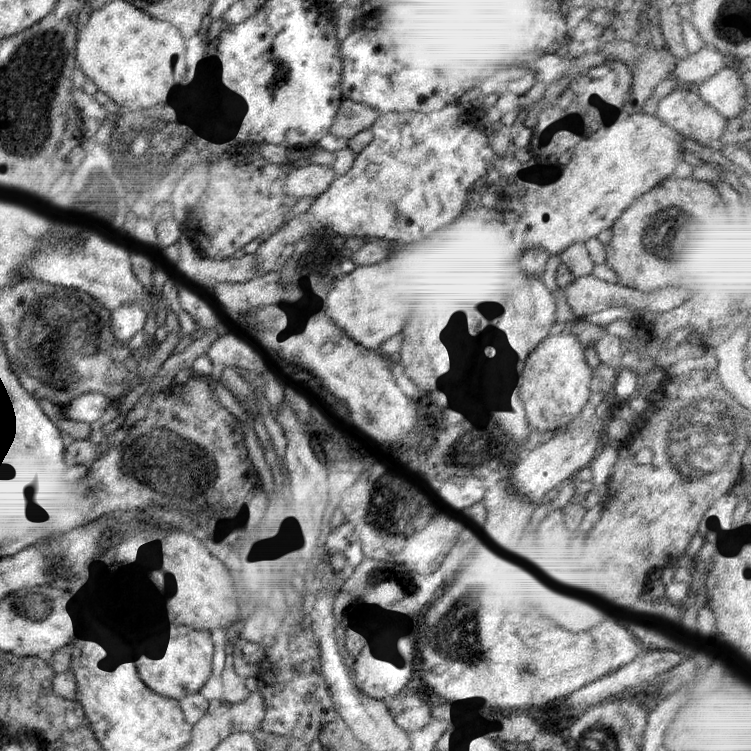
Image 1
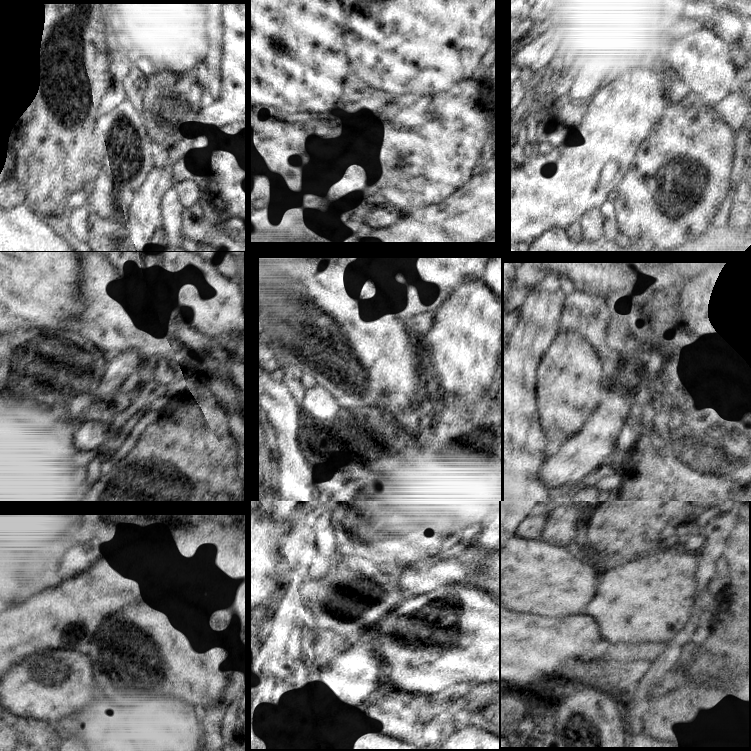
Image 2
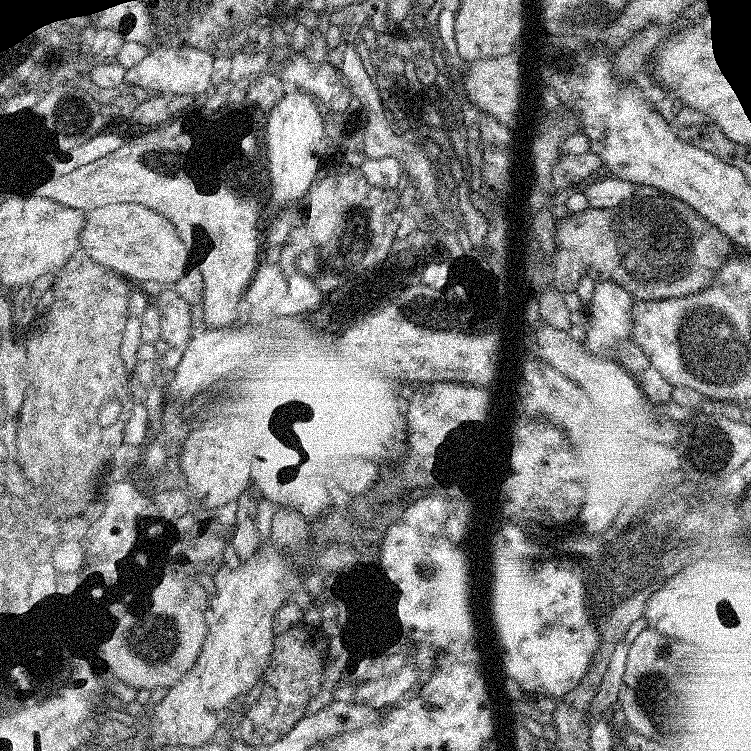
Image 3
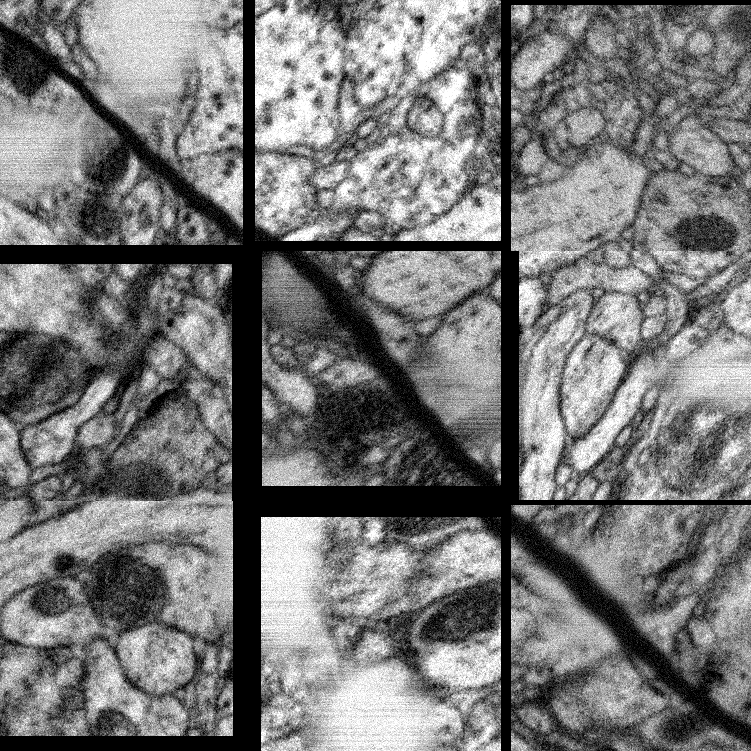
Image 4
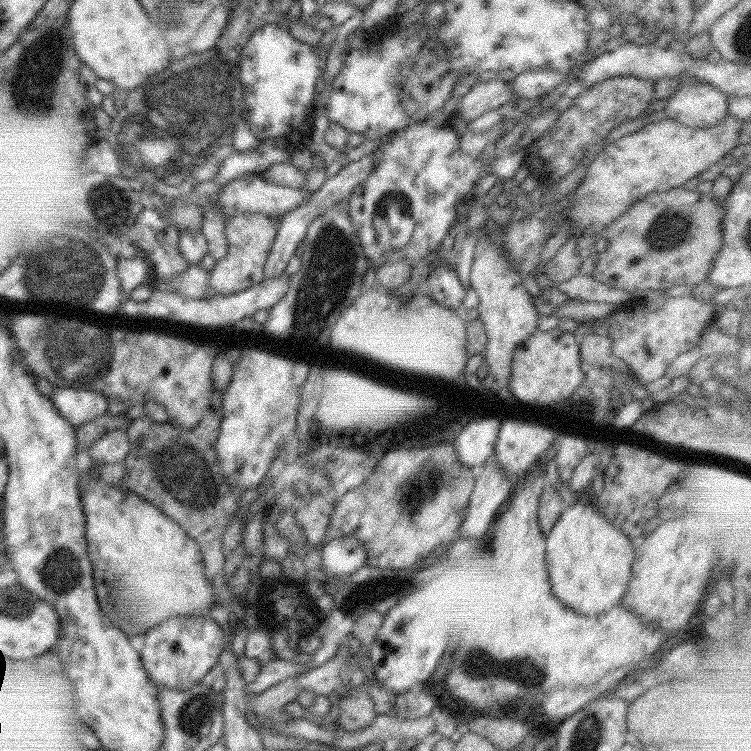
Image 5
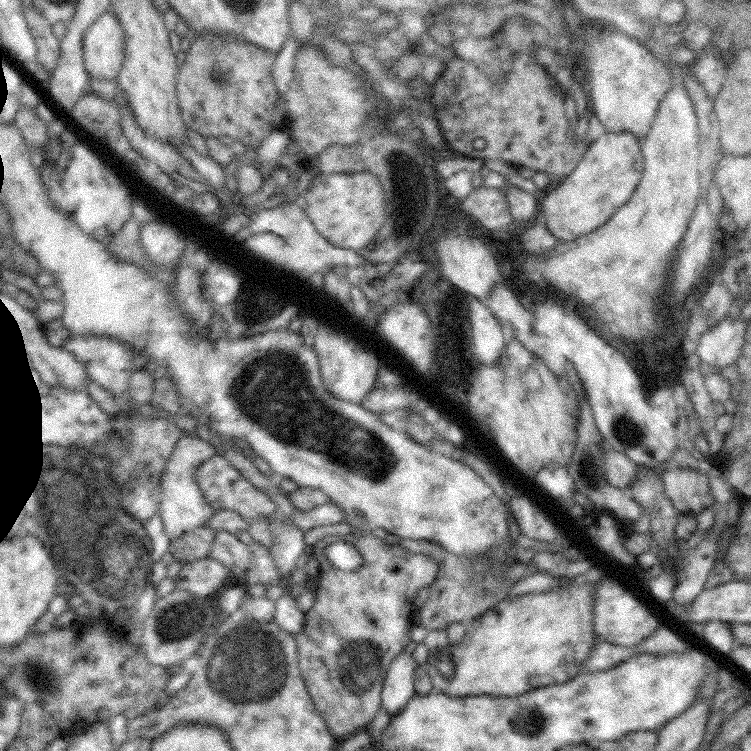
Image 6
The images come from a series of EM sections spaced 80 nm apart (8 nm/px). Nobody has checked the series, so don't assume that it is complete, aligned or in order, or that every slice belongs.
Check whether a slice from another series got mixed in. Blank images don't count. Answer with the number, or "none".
none

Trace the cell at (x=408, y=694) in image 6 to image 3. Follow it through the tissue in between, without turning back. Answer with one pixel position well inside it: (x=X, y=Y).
(x=604, y=192)

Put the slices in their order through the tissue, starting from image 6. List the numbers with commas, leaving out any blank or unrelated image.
6, 5, 3, 1, 2, 4

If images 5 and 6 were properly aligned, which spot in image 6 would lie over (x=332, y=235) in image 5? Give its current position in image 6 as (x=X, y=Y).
(x=245, y=384)

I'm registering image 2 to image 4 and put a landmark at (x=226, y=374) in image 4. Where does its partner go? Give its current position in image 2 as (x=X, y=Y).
(x=235, y=348)

